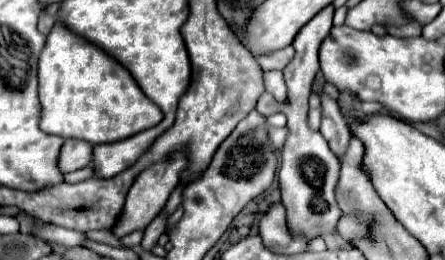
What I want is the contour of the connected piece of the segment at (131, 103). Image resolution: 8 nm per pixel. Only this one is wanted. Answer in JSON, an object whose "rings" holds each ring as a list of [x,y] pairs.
{"rings":[[[55,24],[39,56],[39,128],[61,138],[75,138],[89,144],[109,144],[149,130],[163,120],[155,106],[129,76],[101,48],[89,44],[61,24]]]}

